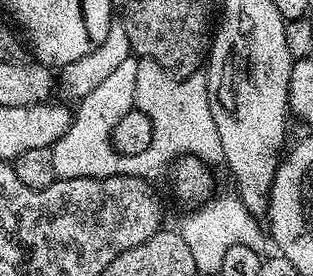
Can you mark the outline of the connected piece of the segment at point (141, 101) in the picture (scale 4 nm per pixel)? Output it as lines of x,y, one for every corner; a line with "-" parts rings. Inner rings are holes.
141,59
134,105
135,109
146,113
150,119
152,136
151,144
146,148
148,154
164,158
170,164
185,155
180,146
176,146
176,142
184,142
184,138
208,138
208,130
218,130
210,111
208,76
202,70
186,78
177,78
156,61

